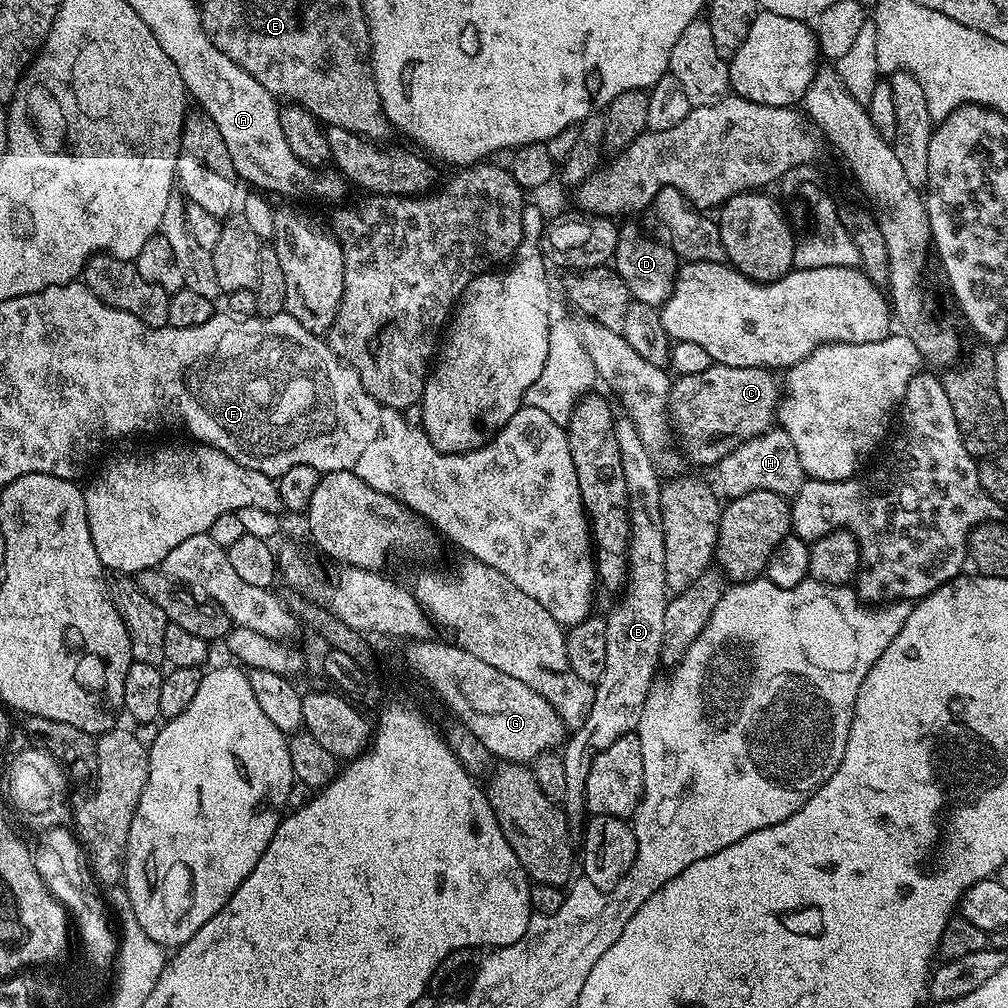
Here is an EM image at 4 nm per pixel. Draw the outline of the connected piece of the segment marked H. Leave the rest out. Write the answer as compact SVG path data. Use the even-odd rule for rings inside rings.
M773 426L761 436L742 442L738 450L730 450L730 454L726 454L726 458L720 460L718 471L720 471L719 491L728 498L745 496L758 490L770 490L779 496L791 498L798 494L798 490L802 490L806 479L802 470L802 462L798 459L798 450L794 450L794 442L790 442L790 434L786 434L779 426Z

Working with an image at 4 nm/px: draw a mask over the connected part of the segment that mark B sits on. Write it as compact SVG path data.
M620 418L616 421L616 437L618 438L618 454L622 457L622 475L626 478L626 498L628 499L628 513L630 514L630 538L628 539L628 578L619 593L616 605L612 608L612 613L607 613L606 616L606 670L602 670L602 678L594 686L596 693L594 694L594 702L590 706L590 710L586 714L586 718L582 721L579 728L575 729L567 737L566 743L562 748L562 755L566 768L566 794L562 801L562 807L569 819L569 821L576 822L580 815L585 815L586 809L584 807L584 787L586 780L590 774L592 766L592 757L599 754L602 750L606 750L606 746L610 746L614 742L618 742L618 738L635 733L636 727L640 725L642 718L642 710L648 701L648 693L652 690L652 685L657 679L656 676L656 662L660 662L662 658L662 651L664 648L664 627L666 626L666 606L670 599L670 593L666 586L666 542L664 541L664 531L660 525L660 485L662 483L661 473L657 472L652 455L646 450L645 444L642 443L642 438L638 435L638 430L634 426L634 422L627 418Z

